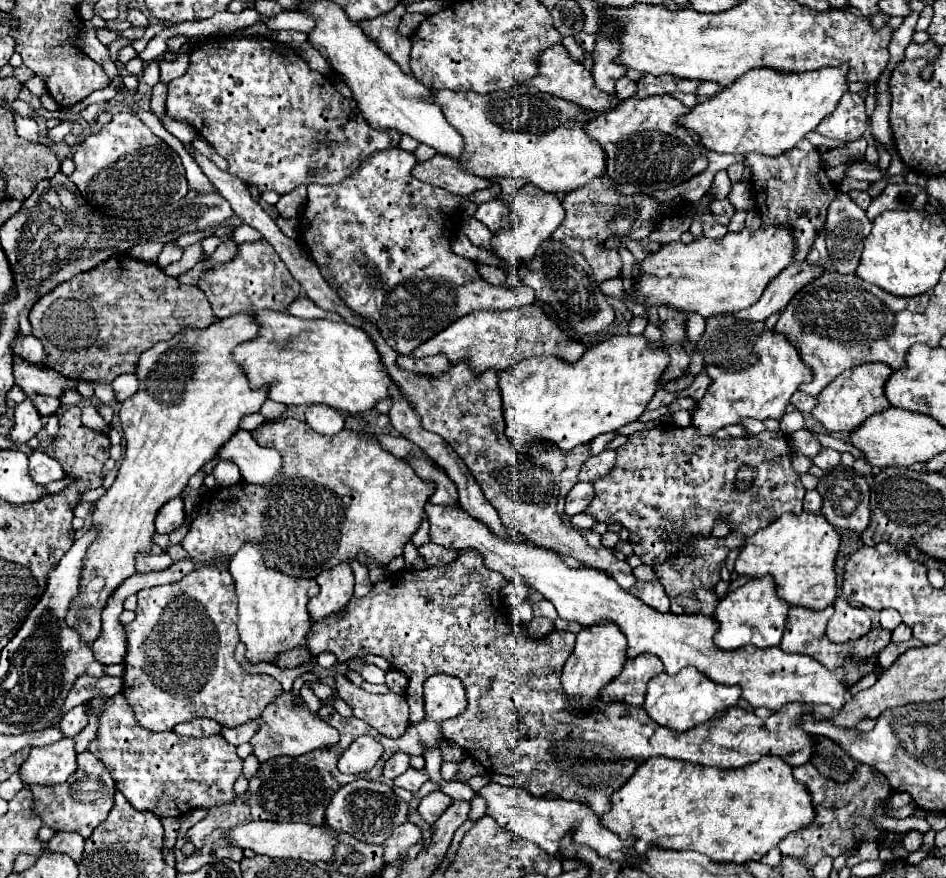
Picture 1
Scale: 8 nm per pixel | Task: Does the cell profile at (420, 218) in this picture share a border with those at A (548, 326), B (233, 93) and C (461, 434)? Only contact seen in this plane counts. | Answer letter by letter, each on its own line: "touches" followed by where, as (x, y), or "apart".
A: touches (466, 315)
B: touches (353, 170)
C: touches (382, 336)

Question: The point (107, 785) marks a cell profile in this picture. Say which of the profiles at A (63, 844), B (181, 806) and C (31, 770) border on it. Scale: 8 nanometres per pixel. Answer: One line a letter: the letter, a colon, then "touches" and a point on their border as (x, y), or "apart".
A: touches (72, 831)
B: touches (104, 766)
C: touches (61, 782)

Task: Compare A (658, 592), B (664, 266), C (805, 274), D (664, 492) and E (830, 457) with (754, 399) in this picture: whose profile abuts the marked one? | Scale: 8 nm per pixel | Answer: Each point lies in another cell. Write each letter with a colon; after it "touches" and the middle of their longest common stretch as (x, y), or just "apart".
A: apart
B: touches (719, 315)
C: touches (746, 321)
D: touches (699, 434)
E: apart

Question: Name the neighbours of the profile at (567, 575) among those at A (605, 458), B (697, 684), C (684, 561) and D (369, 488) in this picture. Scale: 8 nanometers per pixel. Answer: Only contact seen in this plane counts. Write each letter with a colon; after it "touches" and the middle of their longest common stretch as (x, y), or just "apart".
A: apart
B: touches (707, 677)
C: touches (691, 613)
D: touches (424, 508)

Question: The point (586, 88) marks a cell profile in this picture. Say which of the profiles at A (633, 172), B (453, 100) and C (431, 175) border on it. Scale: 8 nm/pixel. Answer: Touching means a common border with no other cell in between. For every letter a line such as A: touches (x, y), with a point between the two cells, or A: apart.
A: touches (608, 110)
B: touches (554, 95)
C: apart

